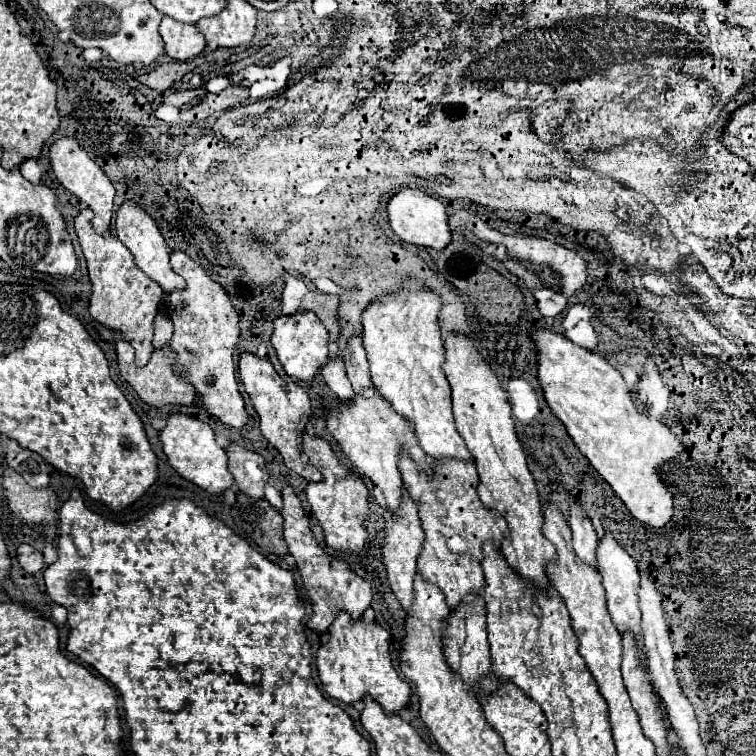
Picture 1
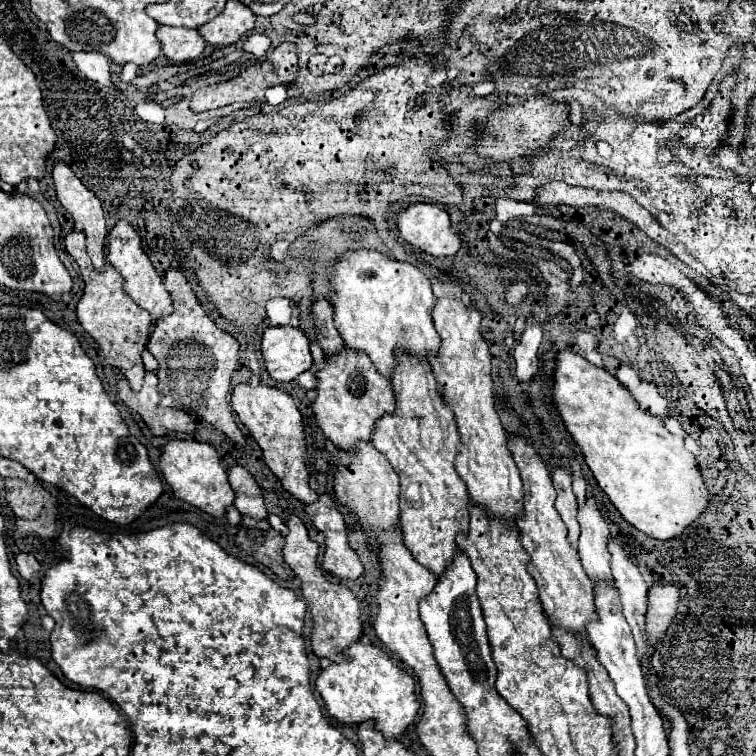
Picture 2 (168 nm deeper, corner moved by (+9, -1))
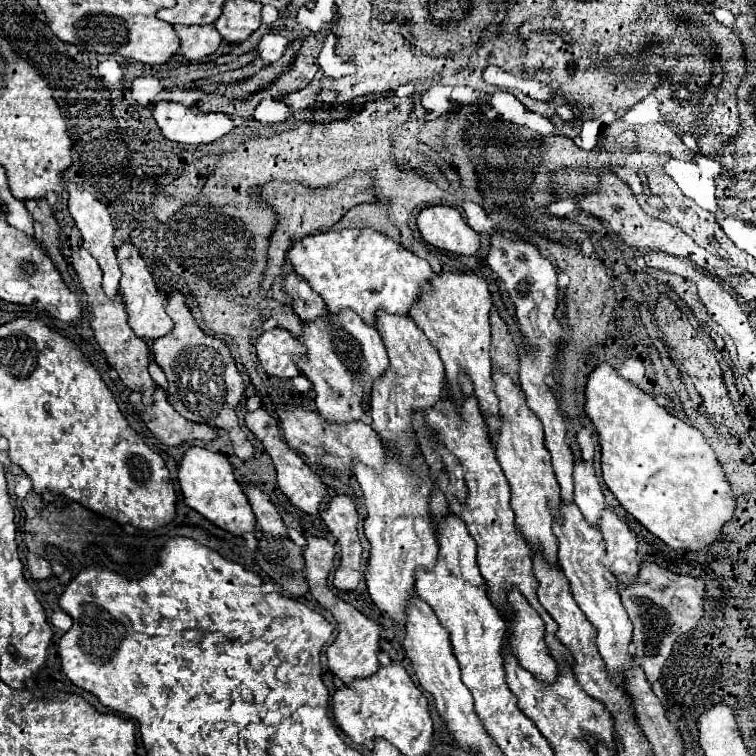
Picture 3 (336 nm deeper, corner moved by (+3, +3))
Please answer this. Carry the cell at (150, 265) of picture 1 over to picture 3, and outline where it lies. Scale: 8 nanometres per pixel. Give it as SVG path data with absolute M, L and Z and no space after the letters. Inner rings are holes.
M124 244L118 250L118 264L120 264L120 270L122 270L120 292L122 292L124 308L126 308L126 314L128 314L128 324L134 330L134 334L138 338L142 338L144 342L154 342L156 338L162 338L168 332L172 332L174 322L166 314L166 296L158 292L158 288L152 280L152 274L148 272L146 262L140 258L136 246Z

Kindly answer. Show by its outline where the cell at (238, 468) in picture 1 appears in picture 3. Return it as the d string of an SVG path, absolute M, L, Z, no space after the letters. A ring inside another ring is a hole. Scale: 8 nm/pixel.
M248 486L248 492L246 492L250 504L252 504L252 510L256 514L256 520L258 520L258 528L270 536L280 536L280 538L288 538L288 532L286 532L286 526L280 518L280 514L276 512L274 504L270 502L270 498L256 486Z

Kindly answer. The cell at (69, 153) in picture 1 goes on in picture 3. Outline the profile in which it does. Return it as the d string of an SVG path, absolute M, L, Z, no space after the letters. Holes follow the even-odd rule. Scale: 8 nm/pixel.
M66 184L68 188L68 212L72 216L72 220L76 222L80 234L82 234L82 240L84 240L84 248L96 258L100 270L104 272L104 282L102 282L102 288L104 288L104 294L108 298L114 298L118 294L118 280L122 276L120 268L118 268L118 262L116 262L116 250L114 250L114 244L112 244L112 234L114 234L114 226L112 226L112 218L110 218L110 212L108 208L96 200L90 192L86 192L84 188L80 188L78 184Z

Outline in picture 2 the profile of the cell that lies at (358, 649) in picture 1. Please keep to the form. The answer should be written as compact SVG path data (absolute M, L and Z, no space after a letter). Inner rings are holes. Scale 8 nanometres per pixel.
M354 642L344 654L348 656L346 662L322 668L314 682L328 714L344 724L374 720L386 738L398 738L414 722L420 708L414 694L414 678L406 676L384 650L372 644Z

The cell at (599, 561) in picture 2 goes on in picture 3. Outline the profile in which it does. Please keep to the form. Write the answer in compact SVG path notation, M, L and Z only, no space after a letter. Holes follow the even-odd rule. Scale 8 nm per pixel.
M576 460L572 478L574 478L574 502L578 504L588 524L598 526L600 512L606 508L606 502L604 502L604 494L600 490L598 478L592 468L592 460L590 462Z

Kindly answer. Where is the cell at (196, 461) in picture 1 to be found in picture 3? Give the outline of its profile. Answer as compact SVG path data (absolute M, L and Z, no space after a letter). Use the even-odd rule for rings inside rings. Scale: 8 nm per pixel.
M192 446L178 468L178 482L184 494L184 502L202 514L206 520L216 524L218 528L234 534L244 536L246 532L256 532L256 518L250 508L250 502L240 488L238 480L234 478L230 462L222 454L214 454L206 448Z

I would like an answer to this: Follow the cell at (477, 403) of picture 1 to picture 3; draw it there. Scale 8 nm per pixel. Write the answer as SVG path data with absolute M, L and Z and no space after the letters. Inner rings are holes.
M436 274L432 278L432 292L420 296L412 306L410 316L424 330L432 346L438 350L446 378L452 380L452 388L458 388L456 376L460 368L466 370L474 384L474 394L478 398L480 410L488 414L498 414L498 398L492 384L492 366L490 366L490 324L488 312L492 308L492 298L486 282L476 274Z

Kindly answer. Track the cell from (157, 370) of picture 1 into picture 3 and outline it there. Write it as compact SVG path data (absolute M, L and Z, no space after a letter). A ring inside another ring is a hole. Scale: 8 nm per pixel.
M156 388L154 392L154 404L152 406L144 406L140 404L140 398L136 398L134 394L130 396L130 402L136 404L140 418L144 420L144 424L148 426L148 430L166 446L180 446L184 442L192 442L192 440L204 440L210 442L218 436L218 430L206 424L196 424L186 420L184 416L180 416L166 400L166 394Z

